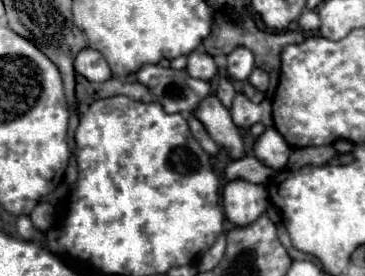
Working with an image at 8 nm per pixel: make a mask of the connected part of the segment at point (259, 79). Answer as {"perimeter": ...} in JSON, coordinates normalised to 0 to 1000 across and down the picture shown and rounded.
{"perimeter":[[[699,246],[693,268],[682,275],[682,304],[688,304],[693,319],[704,319],[710,333],[726,333],[726,326],[732,326],[732,304],[737,304],[737,275],[732,275],[715,246]]]}

